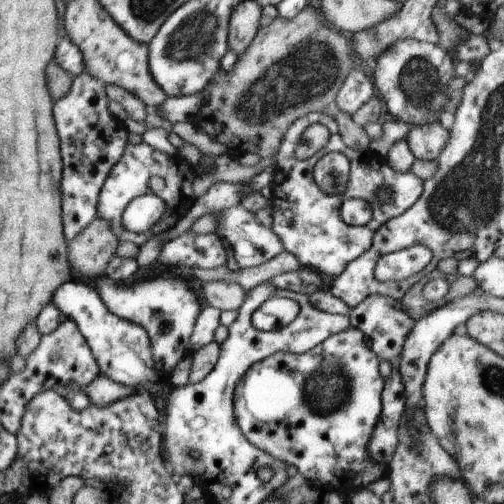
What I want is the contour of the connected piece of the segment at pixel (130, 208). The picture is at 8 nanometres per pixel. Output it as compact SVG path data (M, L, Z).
M151 192L147 196L139 196L125 206L121 214L121 226L131 234L147 236L155 224L161 224L161 216L165 210L167 206L161 194Z

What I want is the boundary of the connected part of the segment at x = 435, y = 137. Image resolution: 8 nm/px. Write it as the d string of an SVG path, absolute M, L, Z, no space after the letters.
M433 124L431 128L411 128L405 140L417 160L435 160L449 140L449 130L441 124Z

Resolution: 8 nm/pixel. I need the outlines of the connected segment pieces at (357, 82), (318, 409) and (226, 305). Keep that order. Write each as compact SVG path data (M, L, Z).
M351 70L351 74L343 80L341 90L335 96L335 104L341 112L353 116L369 98L373 98L375 86L371 78L367 78L361 70Z
M353 326L329 336L305 354L277 352L253 364L245 376L237 380L233 398L237 426L251 446L283 460L287 466L295 466L309 484L331 490L353 490L373 480L381 480L379 476L369 474L373 470L373 462L367 456L367 442L381 418L381 392L385 380L379 374L379 364L381 360L369 348L363 332Z
M207 282L201 284L201 296L207 308L215 308L219 312L237 312L243 304L245 292L233 282Z

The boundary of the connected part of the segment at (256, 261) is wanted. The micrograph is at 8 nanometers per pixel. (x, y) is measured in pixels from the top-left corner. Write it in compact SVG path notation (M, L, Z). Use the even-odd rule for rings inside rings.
M241 206L221 212L215 234L227 240L239 270L263 266L285 250L279 236L271 228L261 226L255 214Z

